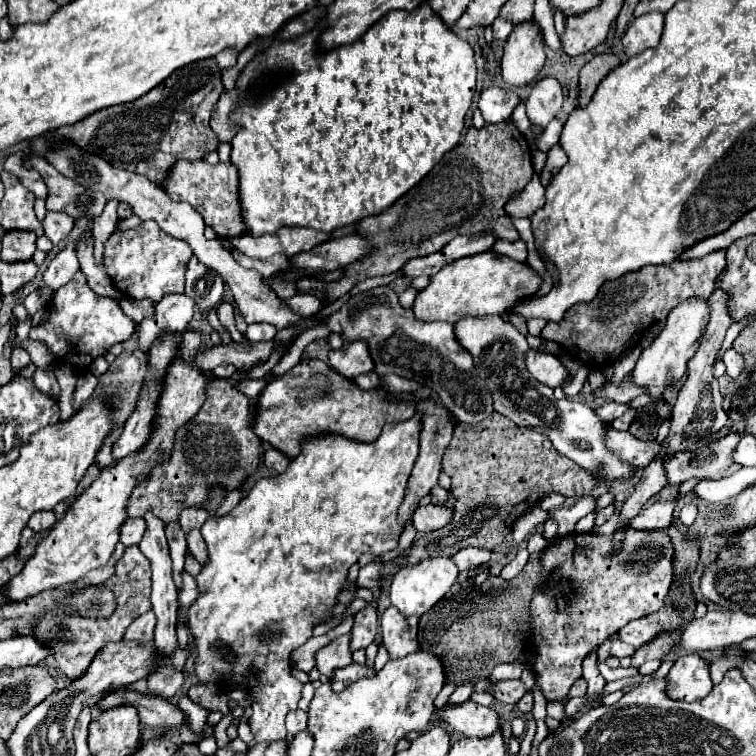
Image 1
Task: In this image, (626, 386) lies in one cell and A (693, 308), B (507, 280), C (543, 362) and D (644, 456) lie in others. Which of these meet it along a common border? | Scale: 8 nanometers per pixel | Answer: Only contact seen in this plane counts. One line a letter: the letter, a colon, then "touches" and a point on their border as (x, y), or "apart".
A: touches (637, 384)
B: apart
C: apart
D: apart

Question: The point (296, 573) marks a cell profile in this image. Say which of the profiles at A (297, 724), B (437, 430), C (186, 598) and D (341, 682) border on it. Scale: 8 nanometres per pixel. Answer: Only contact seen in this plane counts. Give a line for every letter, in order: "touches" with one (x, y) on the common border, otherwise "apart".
A: touches (284, 722)
B: touches (411, 470)
C: touches (197, 593)
D: apart

